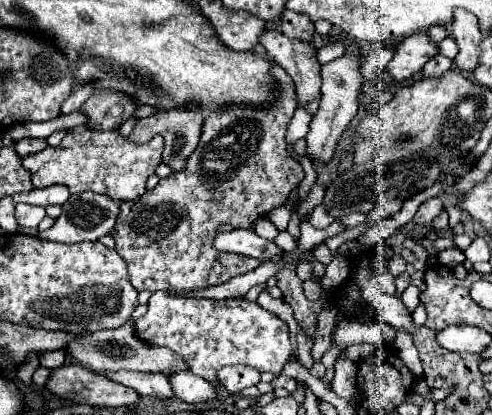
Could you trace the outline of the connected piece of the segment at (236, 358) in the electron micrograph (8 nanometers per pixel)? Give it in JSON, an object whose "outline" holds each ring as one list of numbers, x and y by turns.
{"outline":[[155,291,149,299,147,315,135,321,135,327,141,339,165,345,187,357,191,371,209,379,219,389,219,399,229,397,229,393,223,391,223,385,215,379,219,367,243,363,279,375,285,363,293,357,287,323,275,313,265,311,257,301,247,299,195,299,171,295,169,291]]}

